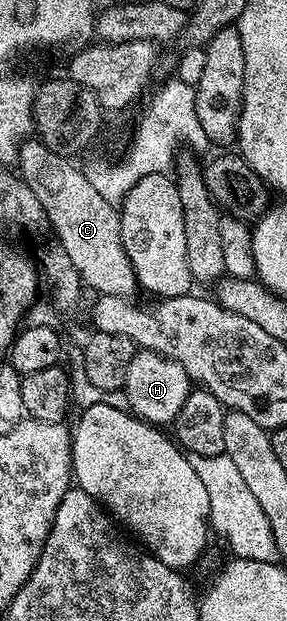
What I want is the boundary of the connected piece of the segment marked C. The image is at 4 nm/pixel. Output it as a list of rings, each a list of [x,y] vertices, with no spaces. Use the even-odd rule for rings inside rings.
[[[27,139],[22,142],[20,146],[21,161],[20,176],[28,187],[32,187],[36,199],[40,199],[40,207],[44,207],[46,212],[46,221],[54,228],[57,235],[55,237],[57,244],[67,252],[72,265],[76,267],[76,271],[82,279],[83,286],[89,290],[94,289],[95,294],[98,295],[134,297],[137,294],[136,291],[140,289],[140,284],[122,242],[121,212],[115,205],[108,203],[108,199],[103,199],[96,192],[96,187],[92,187],[92,183],[88,183],[85,172],[79,166],[77,169],[71,158],[52,151],[40,139]]]

